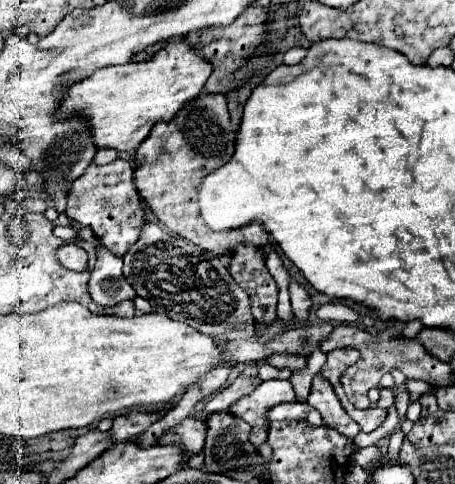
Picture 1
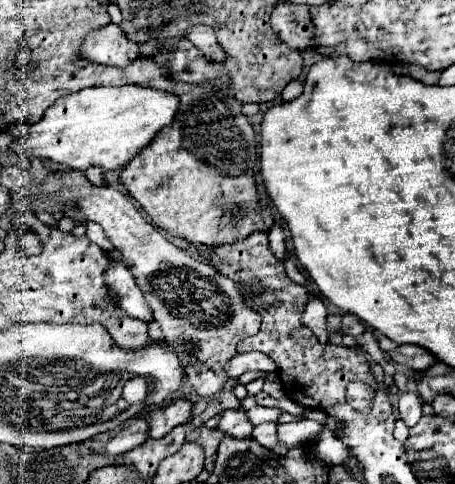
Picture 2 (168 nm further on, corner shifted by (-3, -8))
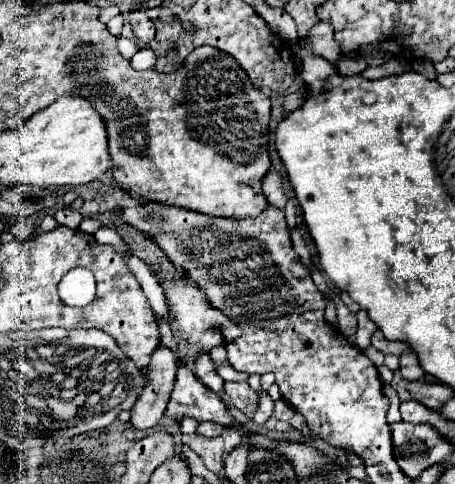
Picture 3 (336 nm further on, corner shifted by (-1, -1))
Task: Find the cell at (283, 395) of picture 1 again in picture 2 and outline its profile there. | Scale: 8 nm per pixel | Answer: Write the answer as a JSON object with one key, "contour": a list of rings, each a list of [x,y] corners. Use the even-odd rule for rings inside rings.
{"contour":[[[243,408],[225,410],[223,412],[223,418],[221,418],[221,422],[219,422],[217,428],[223,430],[225,434],[229,434],[229,436],[235,436],[235,438],[251,436],[251,432],[253,432],[253,424],[245,416],[245,410]]]}

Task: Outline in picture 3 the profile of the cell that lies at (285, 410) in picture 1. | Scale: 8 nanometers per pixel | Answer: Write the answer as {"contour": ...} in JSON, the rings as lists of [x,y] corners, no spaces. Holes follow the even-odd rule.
{"contour":[[[225,381],[225,395],[229,397],[231,405],[241,409],[247,417],[251,417],[257,411],[257,399],[259,395],[247,385],[237,381]]]}

